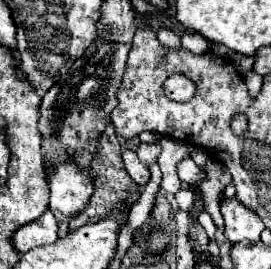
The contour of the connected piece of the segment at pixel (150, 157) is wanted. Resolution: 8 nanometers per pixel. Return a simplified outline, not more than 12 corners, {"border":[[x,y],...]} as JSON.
{"border":[[140,144],[136,150],[142,164],[158,162],[158,144]]}

